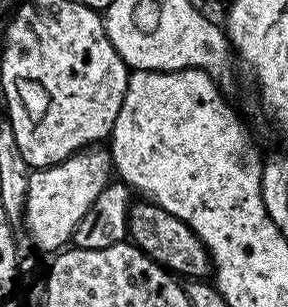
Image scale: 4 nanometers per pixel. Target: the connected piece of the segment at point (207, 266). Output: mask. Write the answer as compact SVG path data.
M152 202L140 203L134 203L129 209L128 239L131 243L174 276L186 281L205 280L213 272L213 258L195 230L191 230L187 222L175 218L175 214L167 214L163 206Z

